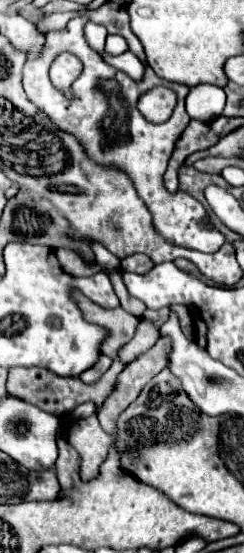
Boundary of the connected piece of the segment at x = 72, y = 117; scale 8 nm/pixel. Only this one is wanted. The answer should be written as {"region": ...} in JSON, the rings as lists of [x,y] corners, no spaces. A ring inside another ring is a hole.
{"region":[[[74,17],[68,21],[64,29],[50,31],[42,57],[38,61],[28,61],[24,65],[22,83],[24,83],[24,91],[28,99],[38,109],[42,109],[58,129],[74,135],[92,161],[96,161],[104,169],[118,169],[132,179],[140,199],[146,203],[148,211],[152,213],[152,223],[154,223],[156,233],[160,233],[172,245],[196,249],[202,253],[218,251],[224,243],[224,237],[208,221],[206,209],[188,193],[176,193],[176,195],[166,193],[164,183],[162,183],[162,175],[166,171],[170,153],[174,149],[174,141],[180,137],[180,133],[190,121],[184,109],[184,97],[188,89],[184,85],[162,81],[152,69],[150,73],[144,75],[142,83],[134,83],[122,71],[106,65],[102,57],[94,49],[90,49],[90,45],[84,39],[84,23],[86,23],[84,17]],[[70,50],[77,52],[75,54],[83,62],[82,75],[72,85],[74,99],[66,99],[64,93],[52,85],[50,73],[48,73],[54,59],[60,53]],[[154,87],[174,87],[176,97],[180,97],[180,101],[174,107],[172,117],[160,125],[146,121],[136,109],[138,97]]]}

